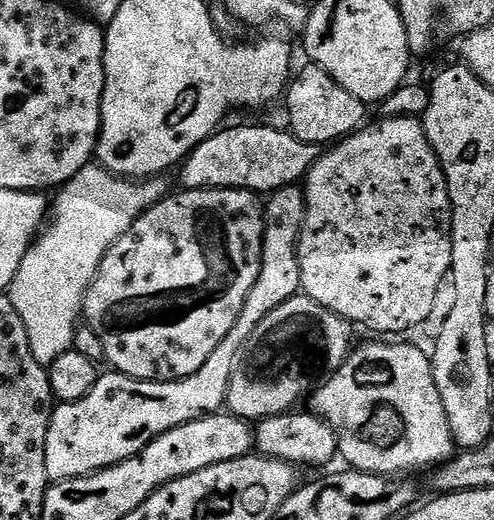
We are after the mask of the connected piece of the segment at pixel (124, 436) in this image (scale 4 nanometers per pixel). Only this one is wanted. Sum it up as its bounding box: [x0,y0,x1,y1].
[46,185,305,483]

